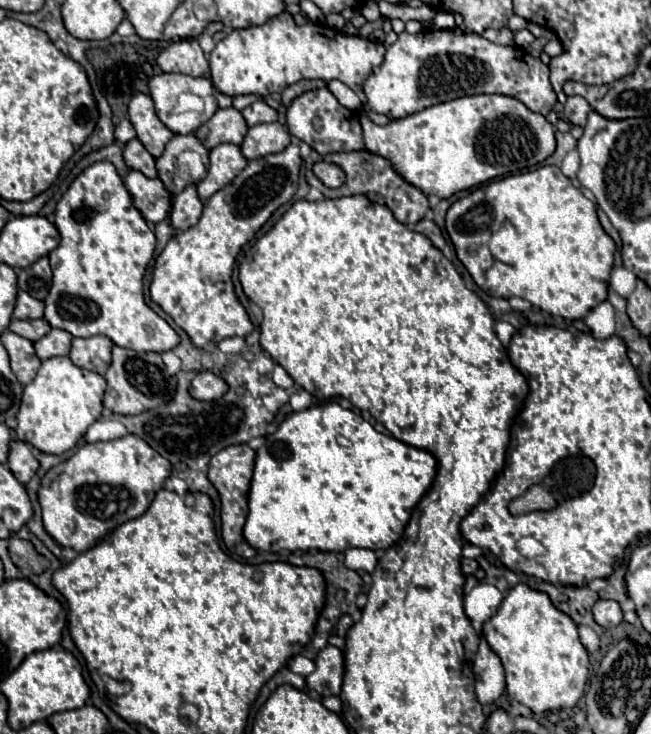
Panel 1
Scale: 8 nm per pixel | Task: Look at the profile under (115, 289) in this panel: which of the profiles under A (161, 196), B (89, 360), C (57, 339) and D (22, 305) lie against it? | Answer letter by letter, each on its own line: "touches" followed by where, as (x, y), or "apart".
A: touches (133, 203)
B: touches (95, 335)
C: touches (63, 330)
D: touches (43, 308)

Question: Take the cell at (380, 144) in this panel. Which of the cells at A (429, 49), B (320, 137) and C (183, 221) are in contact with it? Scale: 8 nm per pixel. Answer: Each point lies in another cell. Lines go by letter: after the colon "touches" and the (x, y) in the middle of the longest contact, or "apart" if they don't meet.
A: touches (469, 95)
B: touches (362, 131)
C: apart

